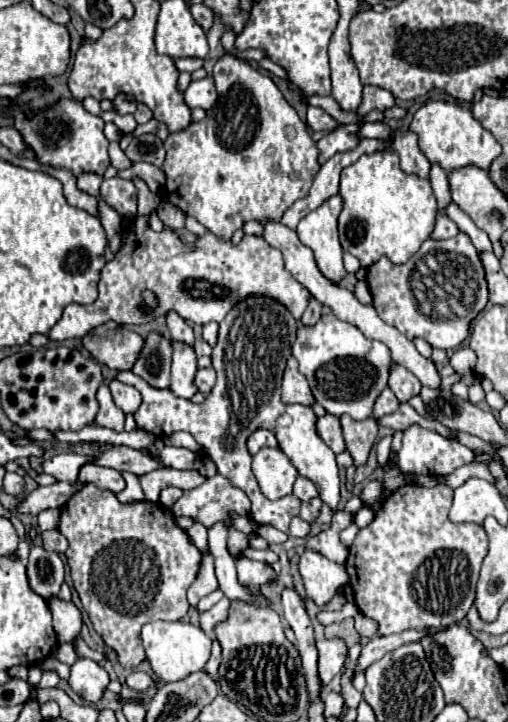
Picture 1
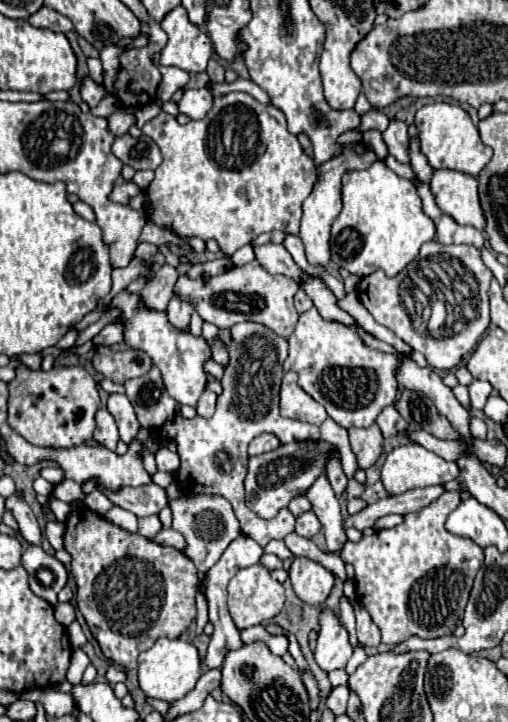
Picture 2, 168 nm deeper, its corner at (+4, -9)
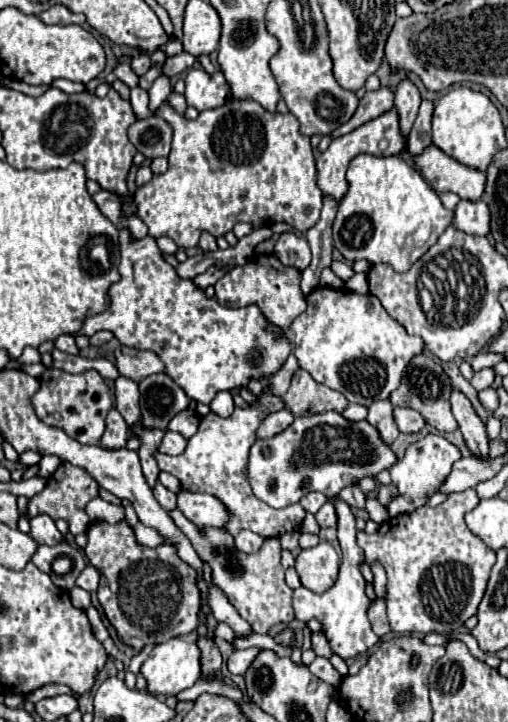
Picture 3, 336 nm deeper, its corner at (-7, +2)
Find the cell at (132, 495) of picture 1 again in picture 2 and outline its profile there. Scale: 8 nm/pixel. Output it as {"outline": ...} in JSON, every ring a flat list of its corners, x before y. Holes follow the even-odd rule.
{"outline":[[112,507,104,517,120,529,126,529,126,531,132,531,132,533,138,529,138,517,130,511,122,511,120,507]]}

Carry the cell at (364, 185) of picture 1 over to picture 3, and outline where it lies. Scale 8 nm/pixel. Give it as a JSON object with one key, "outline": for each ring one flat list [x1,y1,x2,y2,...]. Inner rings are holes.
{"outline":[[359,154,349,162,347,170,349,192,339,204,337,218,333,222,333,244,345,256,345,260,367,260,369,264,389,264,397,272,407,272,415,260,419,260,445,232,453,220,453,212,447,210,427,180,409,166,401,156,371,156]]}

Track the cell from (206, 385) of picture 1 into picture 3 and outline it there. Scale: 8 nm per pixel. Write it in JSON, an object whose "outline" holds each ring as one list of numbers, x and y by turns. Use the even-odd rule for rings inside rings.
{"outline":[[227,390,219,392,219,394,213,398,213,402,209,404,209,408,211,408,215,414,219,414,219,416,229,416,229,414,233,412,233,408,235,408,231,392,227,392]]}

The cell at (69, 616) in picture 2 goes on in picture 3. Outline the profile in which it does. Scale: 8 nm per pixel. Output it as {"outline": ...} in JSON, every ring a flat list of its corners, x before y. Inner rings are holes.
{"outline":[[73,586,73,588,69,590,69,594,71,594,71,602,73,602,77,608,87,610,87,608,91,606,91,598,89,598,89,592,87,592,87,590,83,590,83,588,79,588,79,586]]}

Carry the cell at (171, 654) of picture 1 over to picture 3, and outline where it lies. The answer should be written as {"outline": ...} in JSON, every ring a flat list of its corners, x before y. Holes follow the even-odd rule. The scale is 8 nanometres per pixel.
{"outline":[[171,638,151,650,141,666,141,674,147,680,147,692,155,696,175,696,201,678,201,650,193,638]]}

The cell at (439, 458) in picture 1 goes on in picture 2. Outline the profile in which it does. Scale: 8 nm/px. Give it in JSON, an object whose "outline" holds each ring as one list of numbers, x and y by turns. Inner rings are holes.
{"outline":[[410,443,406,447,396,447,394,451,388,453,386,463,382,467,382,483,384,489,390,495,400,495,408,489,416,489,416,487,430,487,430,485,440,485,440,483,448,483,452,481,456,475,460,473,458,465,454,461,446,461,442,457,438,457,436,453,424,449,418,443]]}

